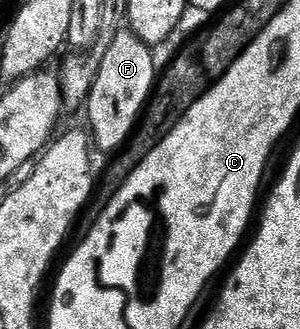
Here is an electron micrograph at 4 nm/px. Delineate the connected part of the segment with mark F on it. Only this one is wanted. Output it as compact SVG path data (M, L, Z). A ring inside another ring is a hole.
M120 29L113 37L109 49L105 49L105 57L101 57L99 72L93 81L93 89L87 94L85 104L87 119L91 122L92 133L95 134L95 141L93 137L93 143L96 148L99 146L103 151L115 153L131 138L143 114L143 109L147 106L147 100L151 97L151 91L155 87L155 80L157 78L155 54L156 52L148 47L145 41L138 39L129 29Z

